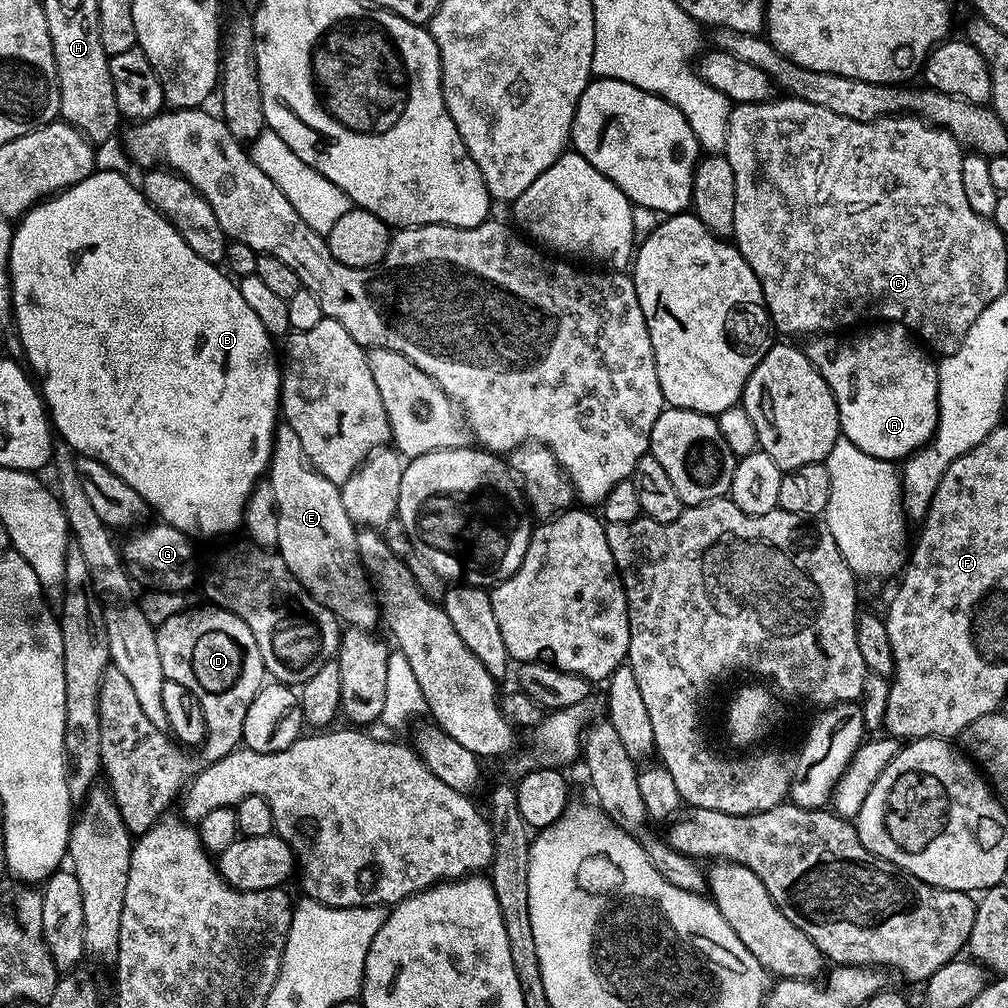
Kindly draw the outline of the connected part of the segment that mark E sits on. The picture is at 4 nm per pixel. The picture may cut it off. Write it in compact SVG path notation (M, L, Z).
M281 423L276 429L276 441L272 444L272 461L268 464L266 473L267 483L272 485L274 490L274 502L278 506L278 542L276 548L279 551L281 558L286 562L288 569L298 578L298 582L303 588L308 591L309 596L313 596L319 604L324 604L330 611L335 614L345 625L354 628L375 629L378 624L378 605L373 589L370 587L370 581L360 565L360 555L356 549L356 533L357 525L352 523L350 514L346 514L346 506L342 506L342 494L340 493L340 485L330 482L330 478L322 478L322 474L318 474L318 470L312 468L312 463L306 458L306 450L302 450L302 441L298 438L298 434L294 434L294 430L290 430L290 426L286 423Z

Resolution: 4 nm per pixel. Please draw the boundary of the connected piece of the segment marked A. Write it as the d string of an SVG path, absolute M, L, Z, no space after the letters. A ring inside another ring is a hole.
M880 322L875 326L865 327L863 331L864 330L864 336L852 336L856 334L817 335L815 338L807 341L806 351L810 358L810 362L816 367L818 374L822 374L822 378L826 378L826 386L830 386L830 390L834 394L834 402L838 406L838 418L840 419L840 430L843 439L854 442L854 446L858 446L858 450L862 450L874 458L882 458L883 460L890 460L893 462L903 462L907 460L912 453L919 452L920 449L931 440L933 434L936 432L936 423L938 422L938 414L940 413L938 410L938 378L940 377L938 364L935 359L933 361L931 360L933 357L925 351L921 341L917 339L913 333L909 332L903 324Z

